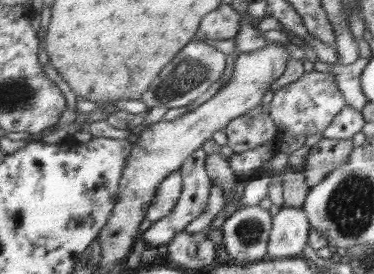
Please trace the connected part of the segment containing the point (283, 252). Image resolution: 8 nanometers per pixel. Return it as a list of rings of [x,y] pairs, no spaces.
[[[282,207],[273,218],[268,258],[296,256],[307,248],[310,230],[308,214],[302,208]]]

